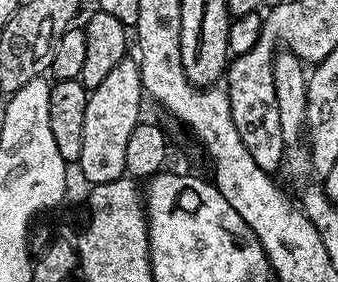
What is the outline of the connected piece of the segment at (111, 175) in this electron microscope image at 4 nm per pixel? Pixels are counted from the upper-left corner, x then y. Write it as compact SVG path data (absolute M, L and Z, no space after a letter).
M125 58L113 66L101 86L90 89L85 106L85 127L81 141L81 158L78 171L83 171L88 185L101 182L113 182L125 176L125 145L129 142L129 134L133 134L133 126L141 123L139 111L143 108L145 93L138 59Z

